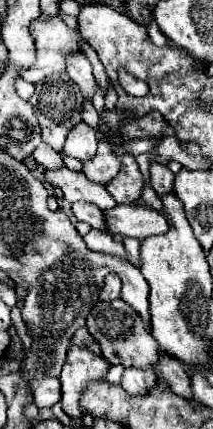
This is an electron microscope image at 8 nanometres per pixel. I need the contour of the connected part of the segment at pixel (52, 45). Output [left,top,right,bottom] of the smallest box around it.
[22,17,84,83]

